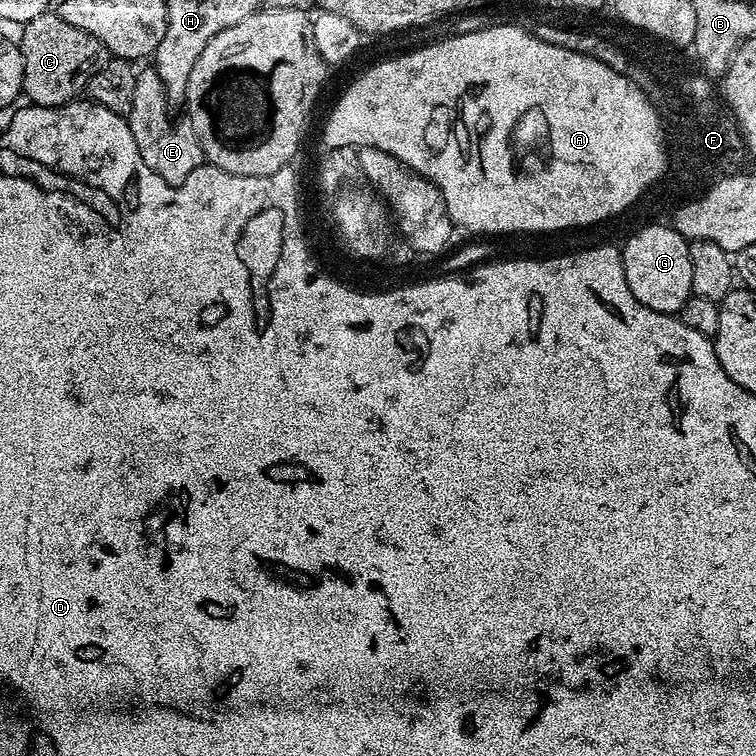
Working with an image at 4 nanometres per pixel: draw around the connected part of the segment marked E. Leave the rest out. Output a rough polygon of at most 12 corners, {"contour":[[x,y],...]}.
{"contour":[[136,78],[126,117],[142,162],[180,184],[206,161],[191,127],[175,128],[162,78]]}

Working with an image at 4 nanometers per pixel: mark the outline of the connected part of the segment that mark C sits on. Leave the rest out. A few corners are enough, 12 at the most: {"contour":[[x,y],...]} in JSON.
{"contour":[[56,10],[30,18],[22,92],[38,108],[77,99],[110,59]]}

